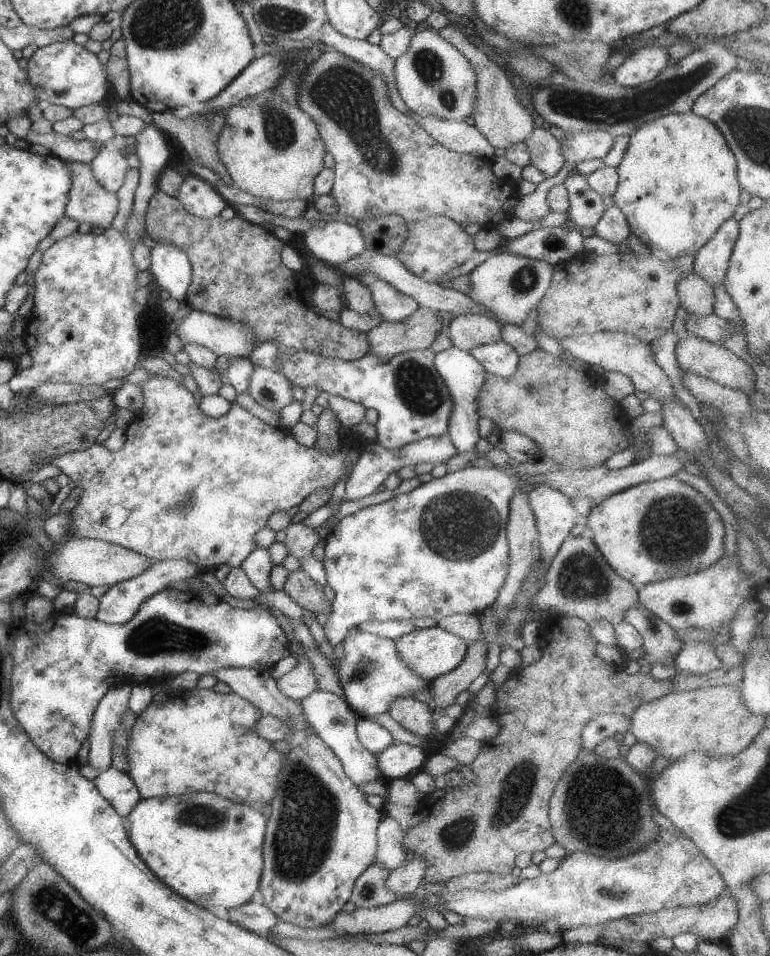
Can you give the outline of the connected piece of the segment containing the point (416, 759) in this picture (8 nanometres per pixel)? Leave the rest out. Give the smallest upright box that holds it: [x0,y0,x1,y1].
[375,742,425,781]

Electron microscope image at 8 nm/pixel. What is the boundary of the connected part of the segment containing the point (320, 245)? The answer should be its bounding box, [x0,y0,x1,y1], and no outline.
[303,220,365,267]

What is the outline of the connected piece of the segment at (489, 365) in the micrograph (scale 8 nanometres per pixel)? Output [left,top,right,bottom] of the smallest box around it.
[469,340,519,377]

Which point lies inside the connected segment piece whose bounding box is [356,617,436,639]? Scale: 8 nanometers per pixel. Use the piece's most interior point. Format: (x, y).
(391, 629)

